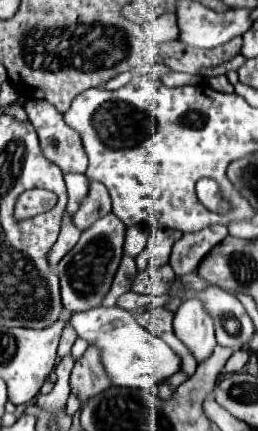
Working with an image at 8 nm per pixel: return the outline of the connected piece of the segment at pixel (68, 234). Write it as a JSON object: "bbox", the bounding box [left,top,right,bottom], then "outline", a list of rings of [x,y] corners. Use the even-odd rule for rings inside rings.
{"bbox":[48,215,80,269],"outline":[[[64,215],[64,223],[62,223],[62,231],[60,231],[60,237],[58,237],[58,241],[52,245],[52,249],[48,251],[50,255],[48,255],[48,265],[52,265],[52,269],[58,265],[58,261],[78,243],[78,239],[80,239],[80,233],[78,233],[78,229],[74,229],[74,225],[72,225],[72,221],[68,221],[68,215]]]}

